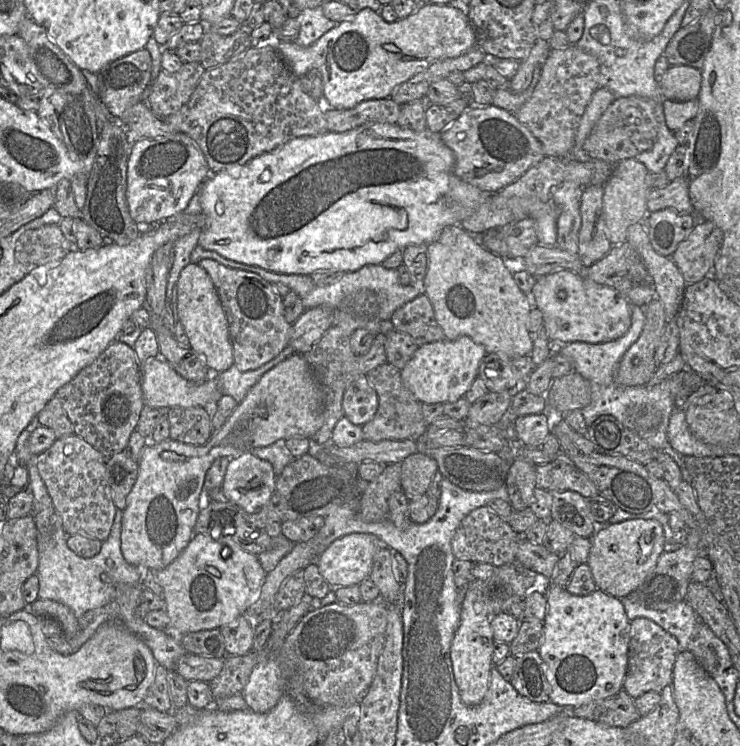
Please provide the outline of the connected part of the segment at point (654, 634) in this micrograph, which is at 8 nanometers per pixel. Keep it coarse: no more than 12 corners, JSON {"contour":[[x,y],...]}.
{"contour":[[630,621],[623,690],[633,699],[672,683],[677,639]]}

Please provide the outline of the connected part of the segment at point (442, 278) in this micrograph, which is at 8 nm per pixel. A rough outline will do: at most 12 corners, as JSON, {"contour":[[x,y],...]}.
{"contour":[[447,226],[424,293],[445,338],[530,355],[517,260]]}

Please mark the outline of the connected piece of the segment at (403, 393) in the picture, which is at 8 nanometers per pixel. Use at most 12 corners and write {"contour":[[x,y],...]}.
{"contour":[[398,368],[367,374],[378,410],[363,440],[418,440],[428,424]]}

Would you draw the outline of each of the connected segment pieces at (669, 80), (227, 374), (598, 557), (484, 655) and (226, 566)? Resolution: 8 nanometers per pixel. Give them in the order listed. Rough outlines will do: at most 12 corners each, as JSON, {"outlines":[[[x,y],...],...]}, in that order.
{"outlines":[[[670,65],[660,82],[663,98],[697,99],[701,69]],[[287,345],[255,370],[233,364],[212,373],[221,393],[239,404],[264,373],[294,353]],[[652,519],[610,524],[590,537],[598,589],[623,598],[667,543]],[[469,590],[450,656],[461,701],[476,706],[489,688],[491,617]],[[197,533],[155,574],[169,626],[219,629],[267,573],[231,538]]]}

